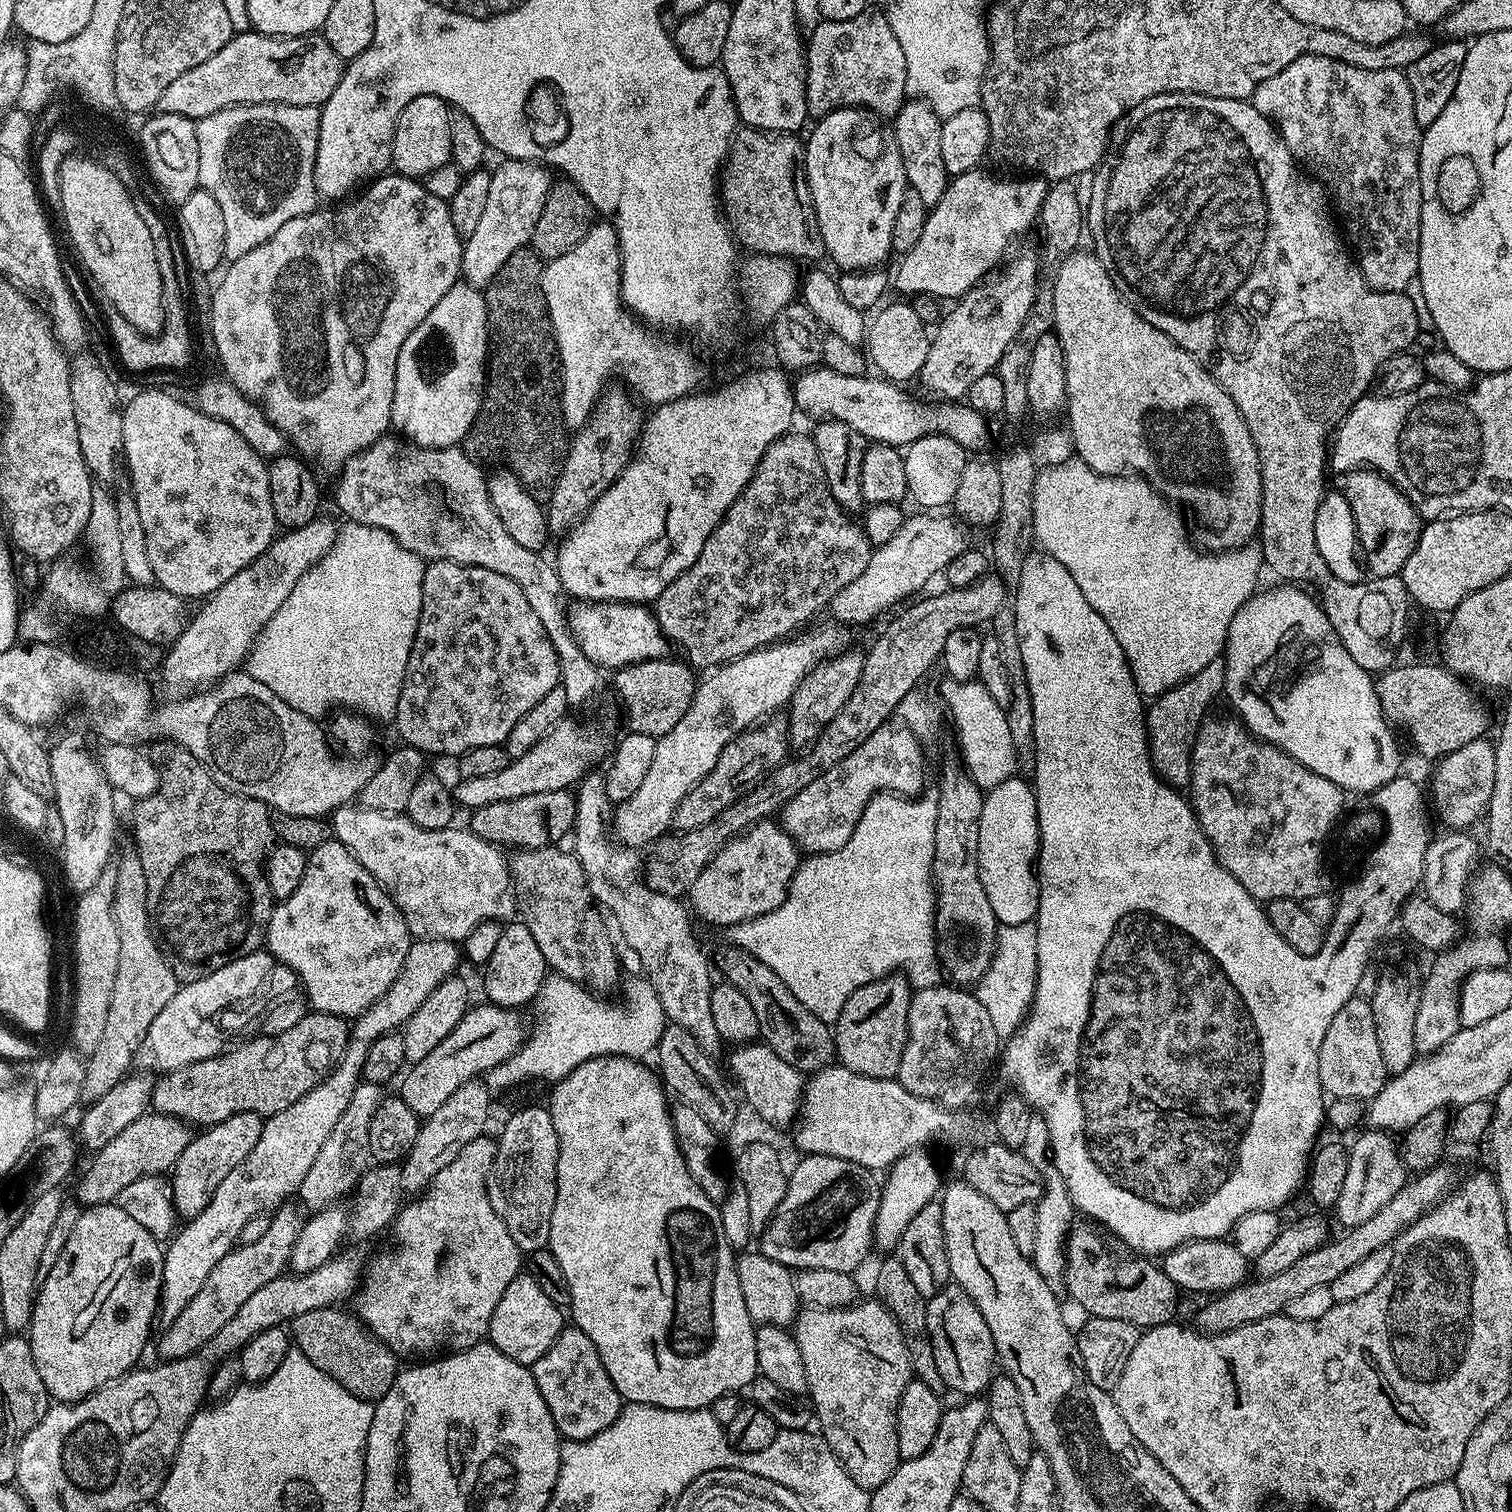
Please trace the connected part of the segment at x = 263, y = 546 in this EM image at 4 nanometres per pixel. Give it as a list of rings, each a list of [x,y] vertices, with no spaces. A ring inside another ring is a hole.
[[[148,388],[140,392],[132,401],[123,405],[122,411],[122,438],[124,450],[122,453],[123,463],[126,465],[126,476],[132,479],[130,491],[132,497],[138,502],[138,518],[142,518],[142,530],[146,530],[146,555],[150,558],[150,567],[154,569],[156,584],[161,588],[170,590],[170,594],[178,594],[185,598],[200,596],[207,598],[216,592],[222,585],[234,578],[239,571],[253,564],[267,548],[272,545],[278,535],[278,525],[274,514],[274,502],[270,502],[270,478],[268,477],[268,464],[265,457],[259,456],[255,450],[230,426],[221,420],[210,418],[199,408],[163,392],[160,388]]]

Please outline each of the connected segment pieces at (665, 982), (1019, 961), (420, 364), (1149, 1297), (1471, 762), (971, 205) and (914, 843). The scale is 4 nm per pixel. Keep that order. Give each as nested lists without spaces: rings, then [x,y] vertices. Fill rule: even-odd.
[[[589,771],[579,781],[574,795],[576,798],[576,817],[572,823],[572,832],[574,837],[576,836],[574,855],[586,874],[586,882],[593,901],[606,912],[608,908],[607,915],[611,917],[614,924],[614,919],[616,919],[616,924],[620,927],[621,937],[619,936],[619,939],[621,941],[624,939],[628,943],[629,950],[636,952],[641,966],[644,967],[645,973],[643,972],[643,975],[658,994],[665,1017],[671,1023],[689,1031],[694,1042],[698,1042],[698,1046],[707,1056],[719,1057],[722,1041],[718,1030],[714,1027],[714,1017],[710,1015],[710,994],[714,987],[714,979],[712,980],[712,972],[708,969],[708,956],[700,949],[700,942],[692,930],[693,917],[690,915],[689,909],[685,905],[684,909],[677,897],[655,892],[648,881],[644,879],[641,853],[637,849],[627,848],[625,844],[621,844],[610,831],[614,805],[606,794],[604,777],[599,771]]]
[[[1035,923],[1001,927],[996,933],[996,954],[992,965],[986,970],[982,979],[974,985],[974,995],[982,1006],[986,1006],[986,1014],[990,1014],[990,1022],[994,1022],[996,1033],[1002,1038],[1013,1036],[1024,1023],[1024,1017],[1032,1006],[1032,996],[1036,992],[1036,971],[1038,970],[1038,930]]]
[[[458,282],[398,350],[392,428],[419,448],[455,448],[480,414],[488,362],[488,308],[481,289]]]
[[[1091,1223],[1073,1227],[1064,1241],[1064,1292],[1088,1311],[1089,1317],[1122,1318],[1147,1330],[1167,1324],[1176,1312],[1178,1289],[1163,1267],[1137,1254],[1111,1232]]]
[[[1488,738],[1466,742],[1466,746],[1458,746],[1458,750],[1440,757],[1435,765],[1436,773],[1432,776],[1430,800],[1435,815],[1437,812],[1441,822],[1448,824],[1444,826],[1452,830],[1468,830],[1471,829],[1471,824],[1476,824],[1479,820],[1481,823],[1485,819],[1490,794],[1494,790],[1495,757],[1496,749],[1493,741]]]
[[[977,166],[951,177],[942,198],[931,205],[926,226],[922,226],[922,234],[914,245],[914,250],[903,253],[901,260],[904,261],[897,266],[896,276],[894,272],[894,288],[901,292],[901,297],[935,298],[941,302],[959,300],[977,287],[989,275],[987,272],[991,268],[999,269],[1005,259],[1004,251],[1011,246],[1012,240],[1018,239],[1031,224],[1033,227],[1037,223],[1040,207],[1048,193],[1049,181],[1043,178],[999,180],[982,169],[983,167]]]
[[[877,794],[873,796],[870,803],[864,805],[862,814],[856,823],[854,834],[850,834],[846,844],[838,846],[838,850],[833,852],[818,852],[809,855],[796,869],[782,904],[758,918],[732,925],[730,935],[732,935],[733,941],[731,943],[737,948],[754,954],[754,958],[766,962],[766,966],[770,966],[770,970],[774,970],[774,974],[778,974],[778,978],[782,978],[782,982],[786,982],[786,986],[790,986],[790,994],[794,994],[794,998],[798,998],[798,1002],[802,1002],[802,1006],[806,1006],[806,1010],[810,1010],[810,1014],[814,1014],[823,1024],[829,1026],[835,1025],[838,1014],[842,1014],[842,1006],[846,1006],[846,998],[850,998],[850,994],[854,994],[854,990],[858,990],[883,976],[891,976],[901,972],[908,977],[908,983],[912,985],[913,989],[936,987],[942,980],[940,958],[936,954],[938,943],[936,893],[932,879],[934,826],[937,822],[938,806],[936,805],[935,795],[921,794],[915,798],[899,794]]]

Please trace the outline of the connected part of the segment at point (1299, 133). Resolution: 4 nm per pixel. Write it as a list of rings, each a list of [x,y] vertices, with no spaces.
[[[1299,56],[1286,70],[1278,70],[1274,78],[1266,78],[1258,85],[1250,103],[1276,125],[1297,165],[1323,184],[1347,243],[1356,247],[1354,256],[1368,286],[1375,292],[1403,292],[1420,270],[1422,218],[1422,129],[1418,118],[1414,118],[1414,94],[1410,94],[1407,75],[1398,68],[1362,70],[1334,58]]]

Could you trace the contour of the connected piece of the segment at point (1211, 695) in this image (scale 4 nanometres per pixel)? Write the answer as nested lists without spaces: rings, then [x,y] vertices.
[[[1217,658],[1210,666],[1202,666],[1198,674],[1188,677],[1181,684],[1166,690],[1147,705],[1144,721],[1148,731],[1148,749],[1156,771],[1173,788],[1184,790],[1192,782],[1192,751],[1200,723],[1204,721],[1208,708],[1224,691],[1224,662]]]

